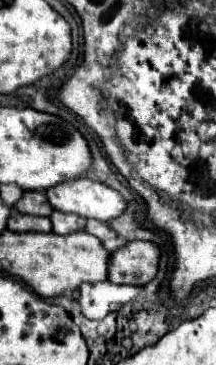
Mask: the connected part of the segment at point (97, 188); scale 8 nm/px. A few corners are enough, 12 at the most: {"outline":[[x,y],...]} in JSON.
{"outline":[[89,177],[49,189],[61,213],[103,223],[121,217],[127,201],[119,191]]}

